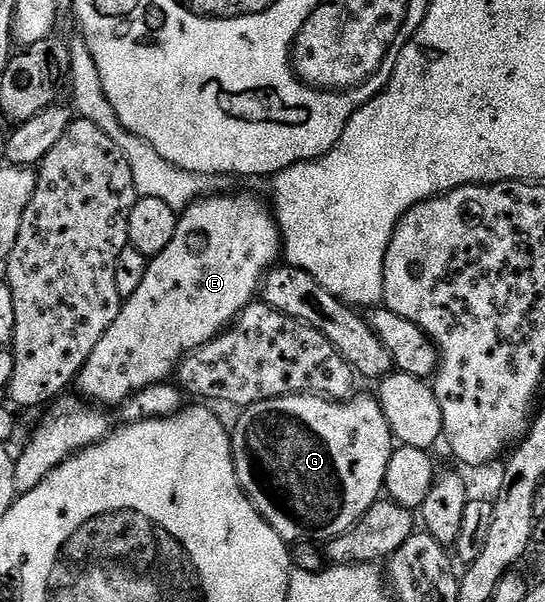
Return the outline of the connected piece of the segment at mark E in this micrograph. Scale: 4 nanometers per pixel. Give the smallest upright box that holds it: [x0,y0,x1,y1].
[77,193,283,408]

